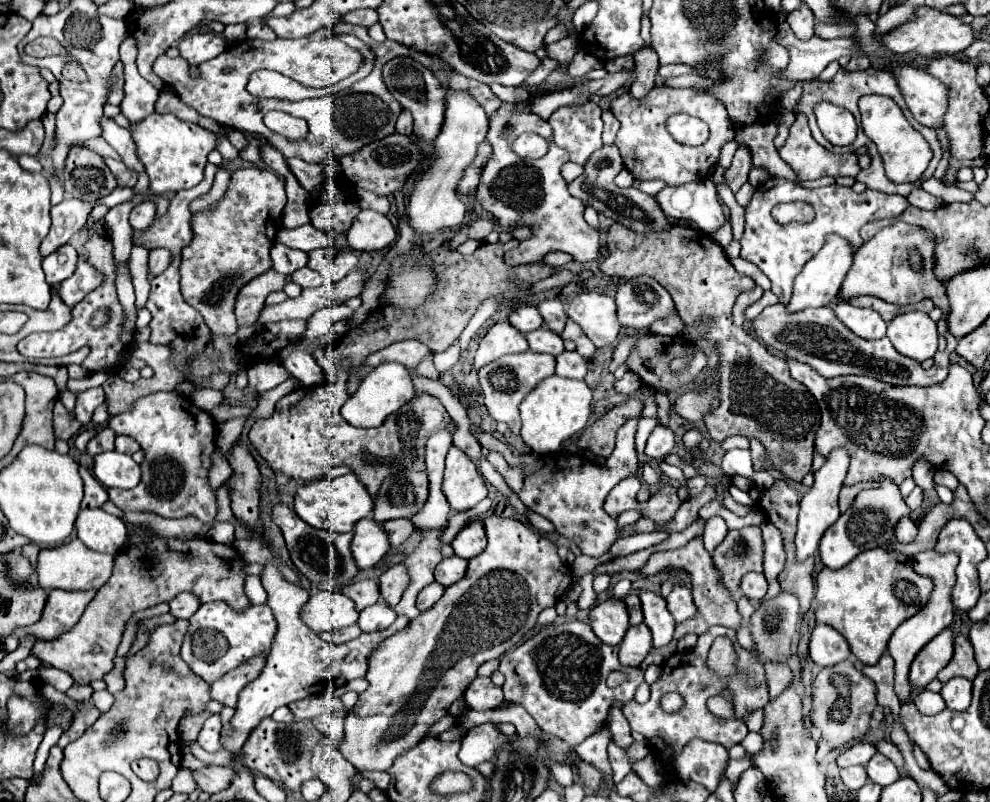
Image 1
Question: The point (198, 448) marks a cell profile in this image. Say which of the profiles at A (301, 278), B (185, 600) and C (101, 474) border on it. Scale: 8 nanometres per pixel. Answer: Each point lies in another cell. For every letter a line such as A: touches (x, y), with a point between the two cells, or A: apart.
A: apart
B: apart
C: touches (131, 487)

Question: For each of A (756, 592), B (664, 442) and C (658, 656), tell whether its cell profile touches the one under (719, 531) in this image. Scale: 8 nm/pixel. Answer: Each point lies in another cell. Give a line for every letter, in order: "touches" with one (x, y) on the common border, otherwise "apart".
A: apart
B: apart
C: touches (704, 546)

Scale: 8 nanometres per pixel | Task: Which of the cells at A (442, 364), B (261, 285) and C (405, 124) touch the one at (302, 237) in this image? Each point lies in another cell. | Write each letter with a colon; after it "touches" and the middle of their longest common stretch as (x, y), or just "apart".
A: apart
B: apart
C: apart

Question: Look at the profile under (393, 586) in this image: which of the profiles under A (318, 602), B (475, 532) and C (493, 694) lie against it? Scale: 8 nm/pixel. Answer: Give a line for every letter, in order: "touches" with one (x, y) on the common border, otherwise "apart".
A: apart
B: apart
C: apart

